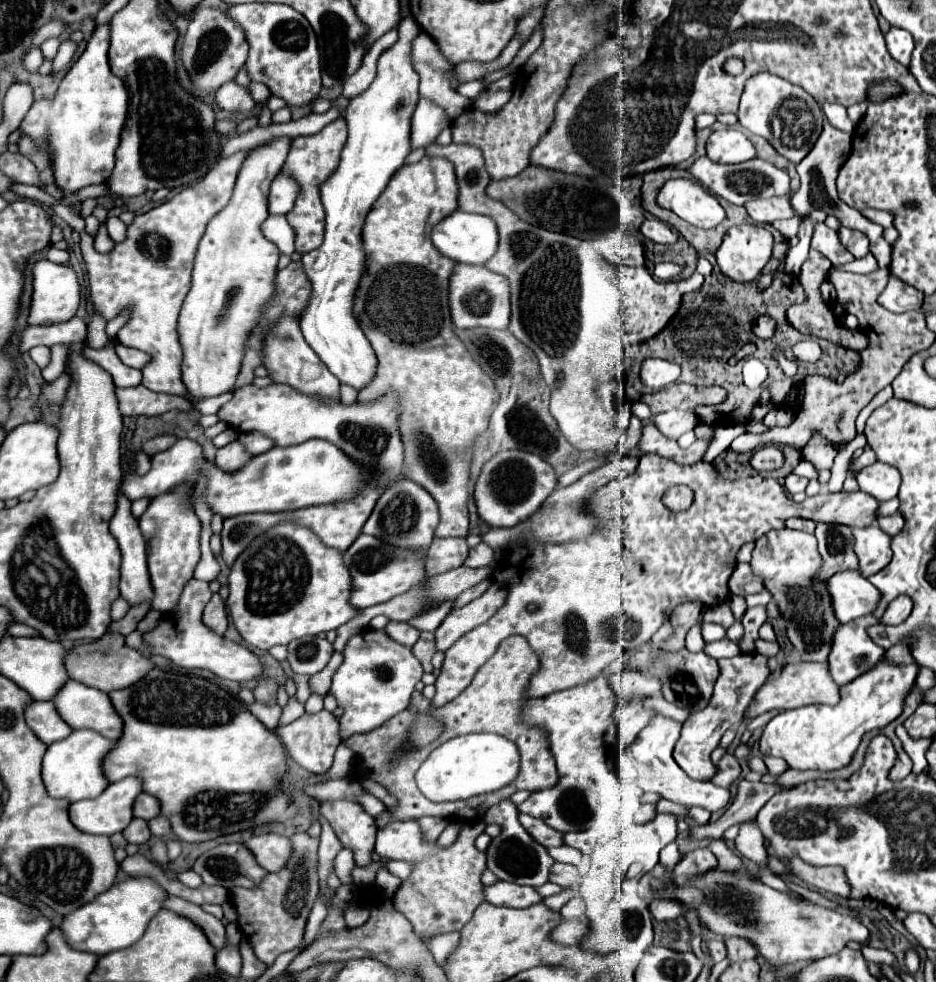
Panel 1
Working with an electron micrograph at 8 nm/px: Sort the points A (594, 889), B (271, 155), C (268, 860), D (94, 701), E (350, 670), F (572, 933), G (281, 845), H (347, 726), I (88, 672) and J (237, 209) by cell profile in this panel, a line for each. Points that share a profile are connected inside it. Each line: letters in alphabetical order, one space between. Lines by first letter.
A
B J
C G
D
E H
F
I

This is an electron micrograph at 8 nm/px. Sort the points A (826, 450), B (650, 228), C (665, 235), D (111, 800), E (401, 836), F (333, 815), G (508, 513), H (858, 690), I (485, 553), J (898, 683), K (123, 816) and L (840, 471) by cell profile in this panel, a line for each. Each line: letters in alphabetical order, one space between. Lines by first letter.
A
B C
D K
E
F
G
H J
I
L

